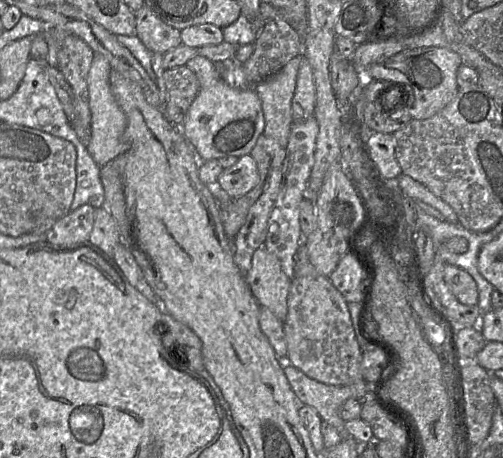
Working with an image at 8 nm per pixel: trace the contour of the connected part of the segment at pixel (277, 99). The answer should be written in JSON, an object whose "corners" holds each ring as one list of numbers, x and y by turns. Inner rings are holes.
{"corners":[[296,56,279,72,255,86,265,119,264,134,285,148,293,125,292,100,303,56]]}

